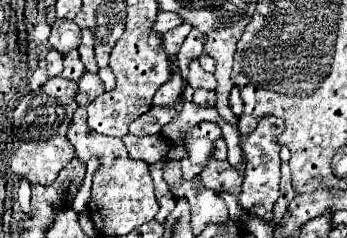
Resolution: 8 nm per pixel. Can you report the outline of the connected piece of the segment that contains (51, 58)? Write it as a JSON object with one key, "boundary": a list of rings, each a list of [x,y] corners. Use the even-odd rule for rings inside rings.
{"boundary":[[[50,50],[46,56],[46,68],[50,76],[58,76],[62,72],[62,54],[58,50]]]}

